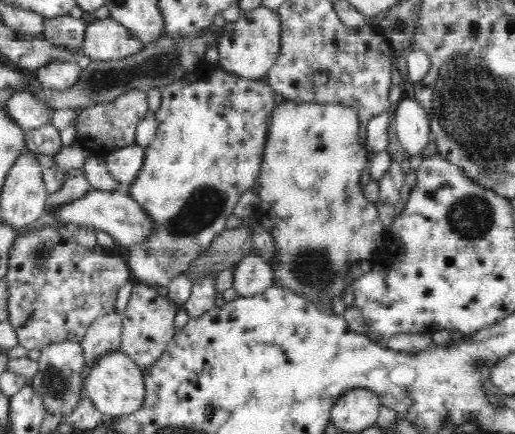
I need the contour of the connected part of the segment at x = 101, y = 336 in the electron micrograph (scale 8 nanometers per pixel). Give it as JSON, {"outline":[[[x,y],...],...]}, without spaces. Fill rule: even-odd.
{"outline":[[[115,311],[111,315],[103,315],[89,324],[88,331],[85,332],[85,337],[81,341],[86,364],[82,374],[84,389],[87,385],[89,371],[95,367],[99,357],[103,357],[105,353],[121,351],[122,321],[123,315]]]}

